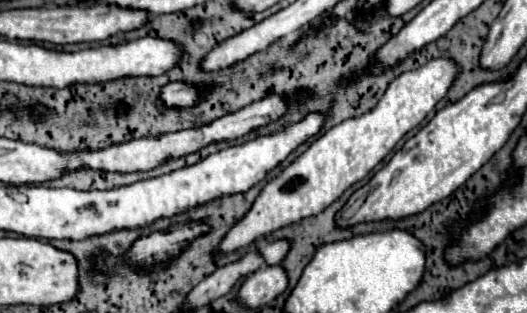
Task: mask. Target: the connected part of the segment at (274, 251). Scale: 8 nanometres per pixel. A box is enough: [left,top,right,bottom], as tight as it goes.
[260,240,288,262]

